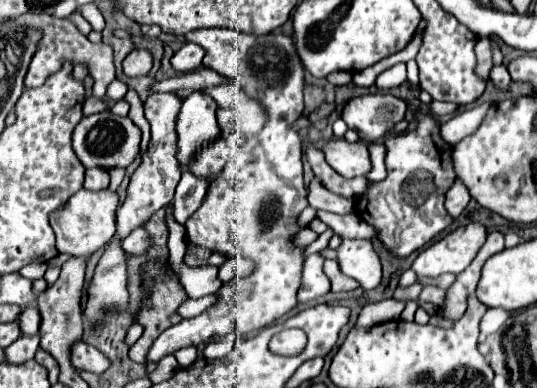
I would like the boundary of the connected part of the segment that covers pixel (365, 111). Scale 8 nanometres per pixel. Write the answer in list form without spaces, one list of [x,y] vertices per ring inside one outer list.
[[[366,94],[352,98],[342,120],[356,130],[362,142],[378,142],[394,132],[394,126],[406,118],[406,102],[392,94]]]

